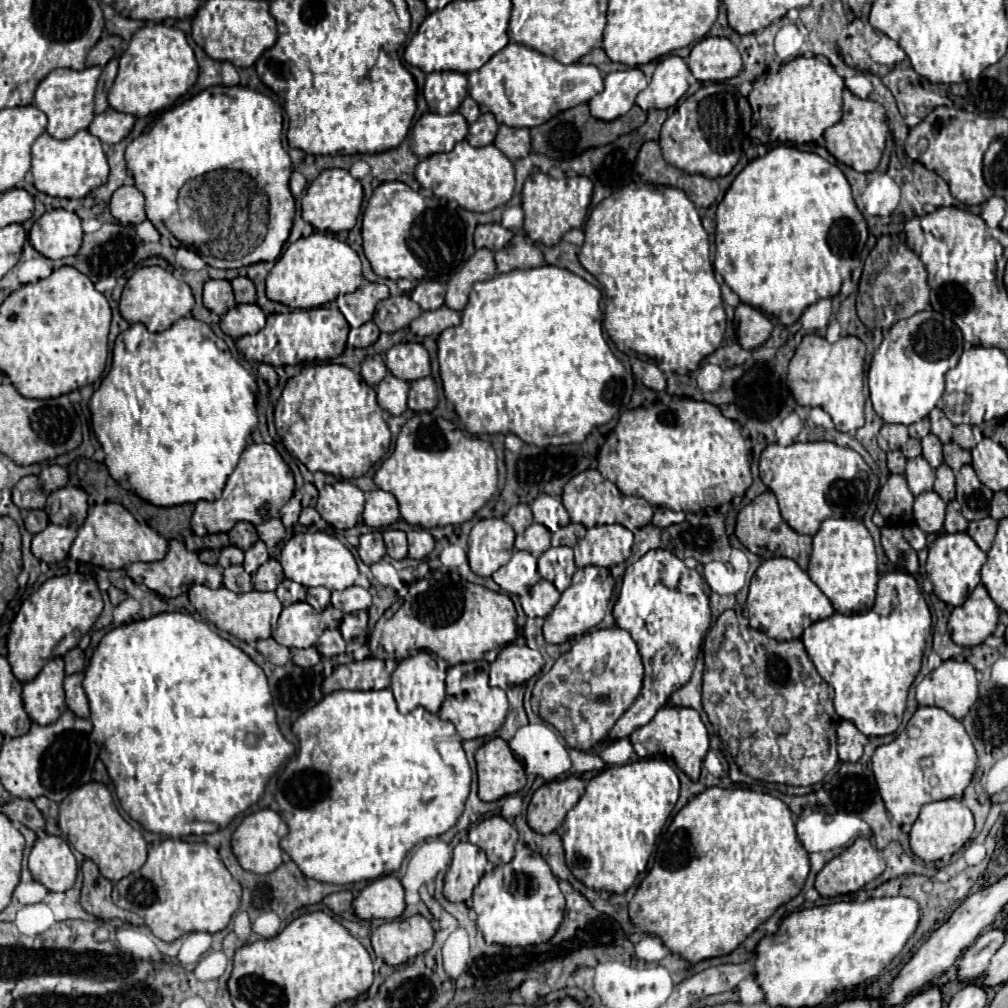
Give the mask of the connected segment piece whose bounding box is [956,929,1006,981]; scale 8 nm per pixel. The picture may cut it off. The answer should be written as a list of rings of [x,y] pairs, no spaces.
[[[992,929],[992,931],[986,931],[982,933],[968,949],[966,953],[958,959],[958,981],[974,981],[978,979],[988,963],[990,963],[990,957],[1000,949],[1000,945],[1004,943],[1004,931],[1000,929]]]

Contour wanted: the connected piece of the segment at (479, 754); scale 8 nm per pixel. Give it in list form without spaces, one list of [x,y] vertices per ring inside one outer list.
[[[500,737],[490,739],[476,751],[478,797],[482,801],[498,801],[504,795],[516,793],[526,785],[526,773]]]

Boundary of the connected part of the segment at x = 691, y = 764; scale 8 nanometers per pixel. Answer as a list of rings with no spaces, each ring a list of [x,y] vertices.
[[[666,705],[654,715],[654,719],[650,723],[646,723],[644,727],[638,727],[630,735],[630,743],[632,743],[638,757],[656,757],[656,755],[668,757],[692,781],[696,781],[698,775],[700,775],[702,759],[704,759],[704,755],[708,751],[708,731],[706,731],[706,727],[704,727],[704,723],[700,719],[700,713],[696,709]]]

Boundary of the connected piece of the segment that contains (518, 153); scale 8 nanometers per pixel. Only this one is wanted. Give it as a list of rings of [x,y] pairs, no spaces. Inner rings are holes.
[[[500,125],[494,145],[512,161],[526,157],[530,153],[530,131],[526,127],[514,129],[514,127]]]

